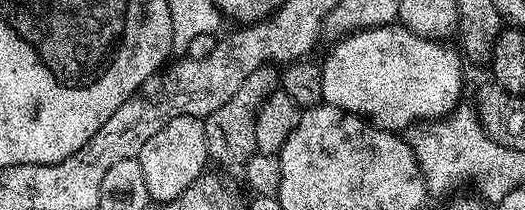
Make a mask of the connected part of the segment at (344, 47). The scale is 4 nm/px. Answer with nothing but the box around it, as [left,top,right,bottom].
[321,26,464,130]

